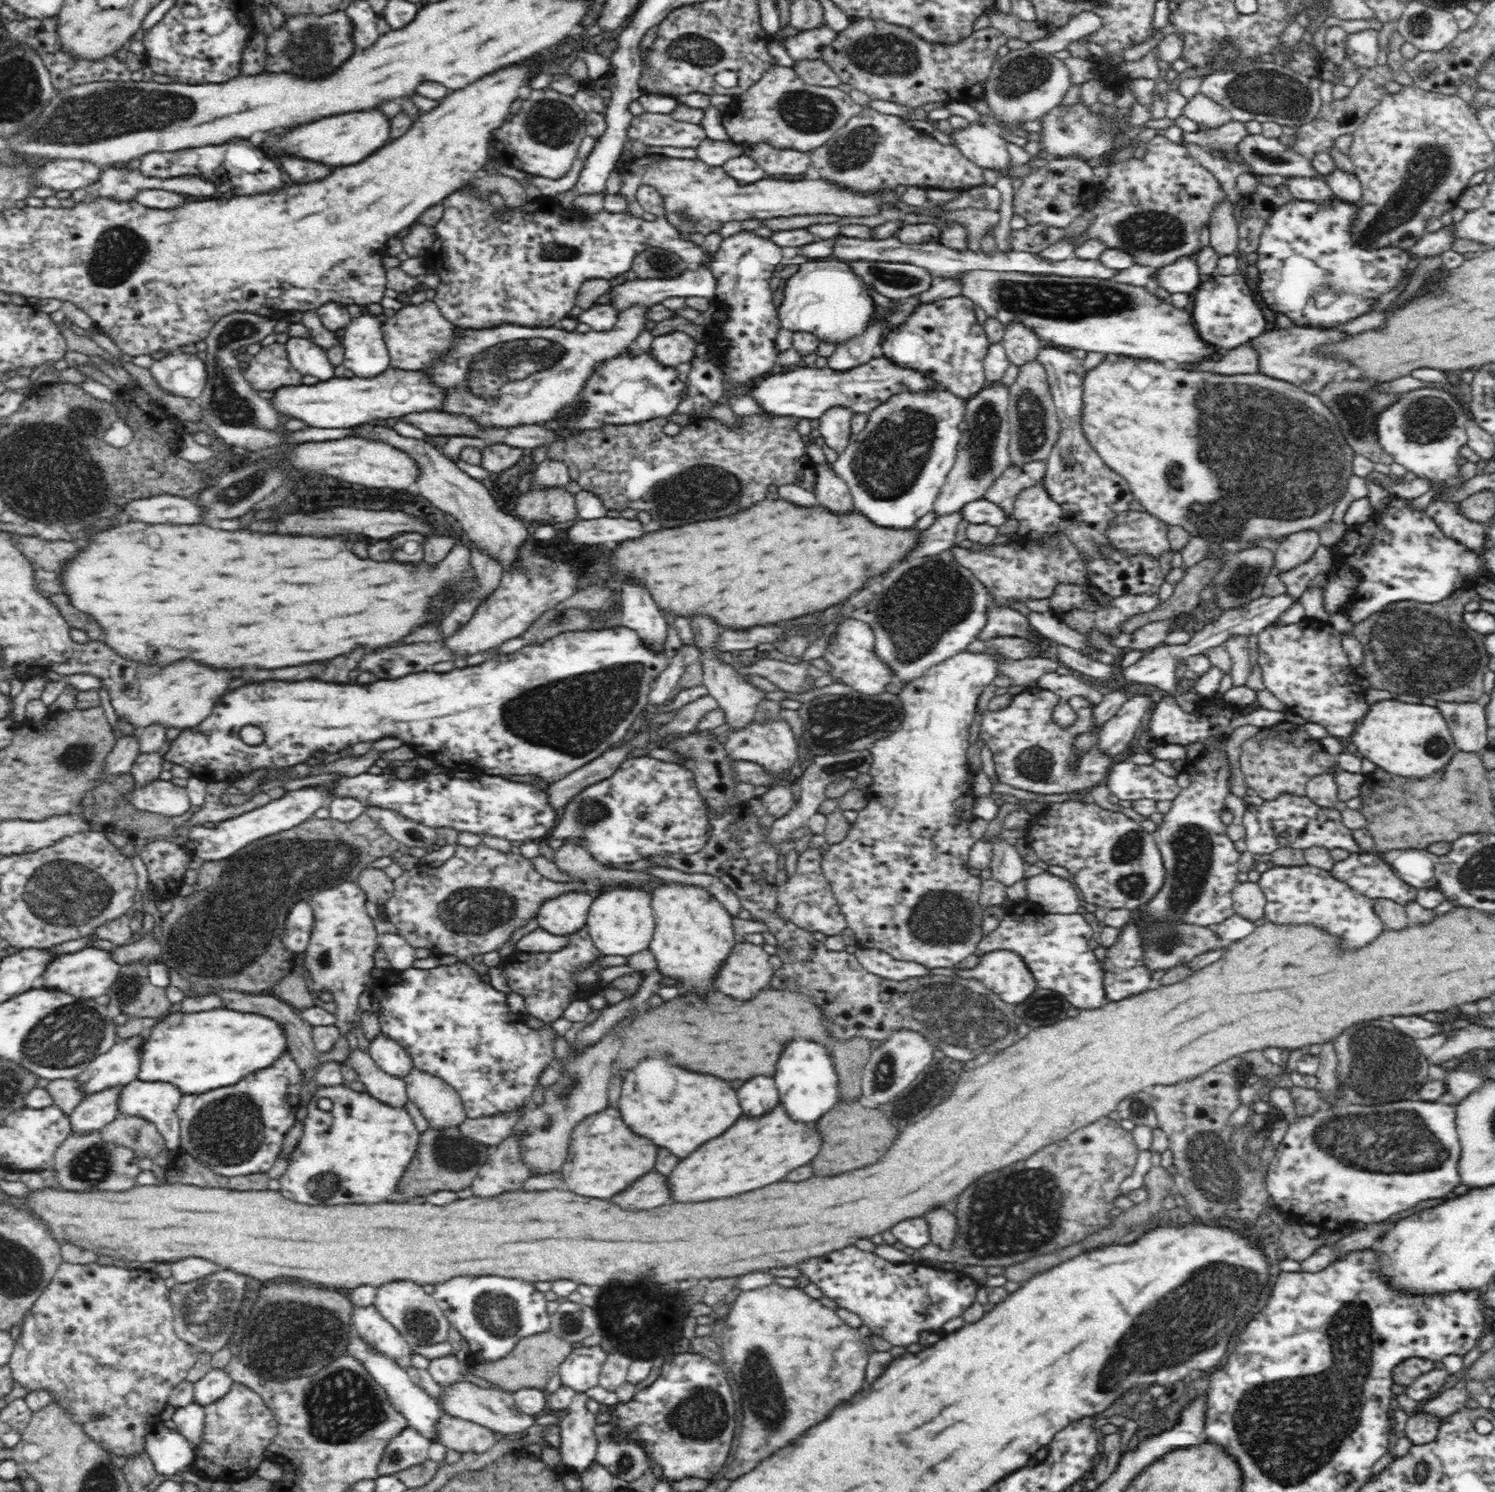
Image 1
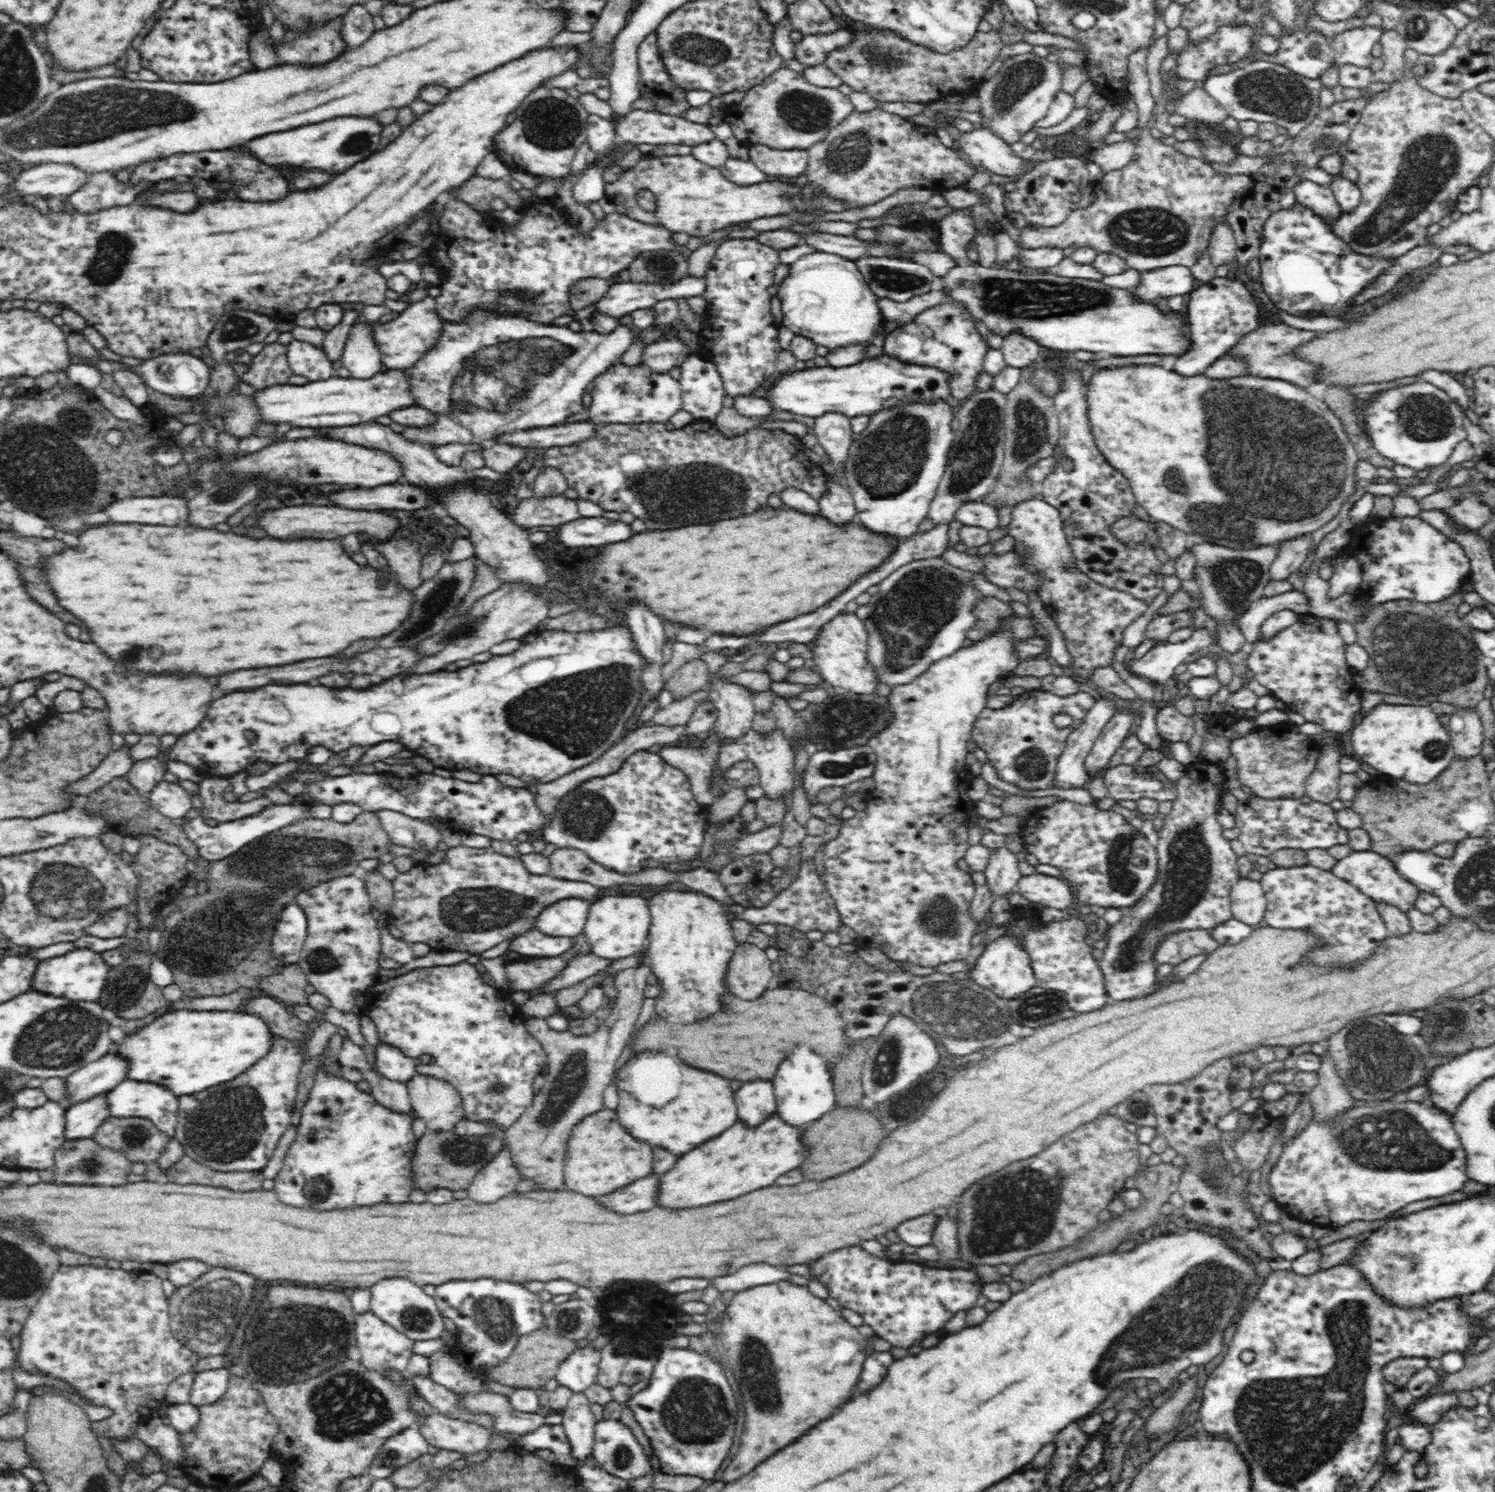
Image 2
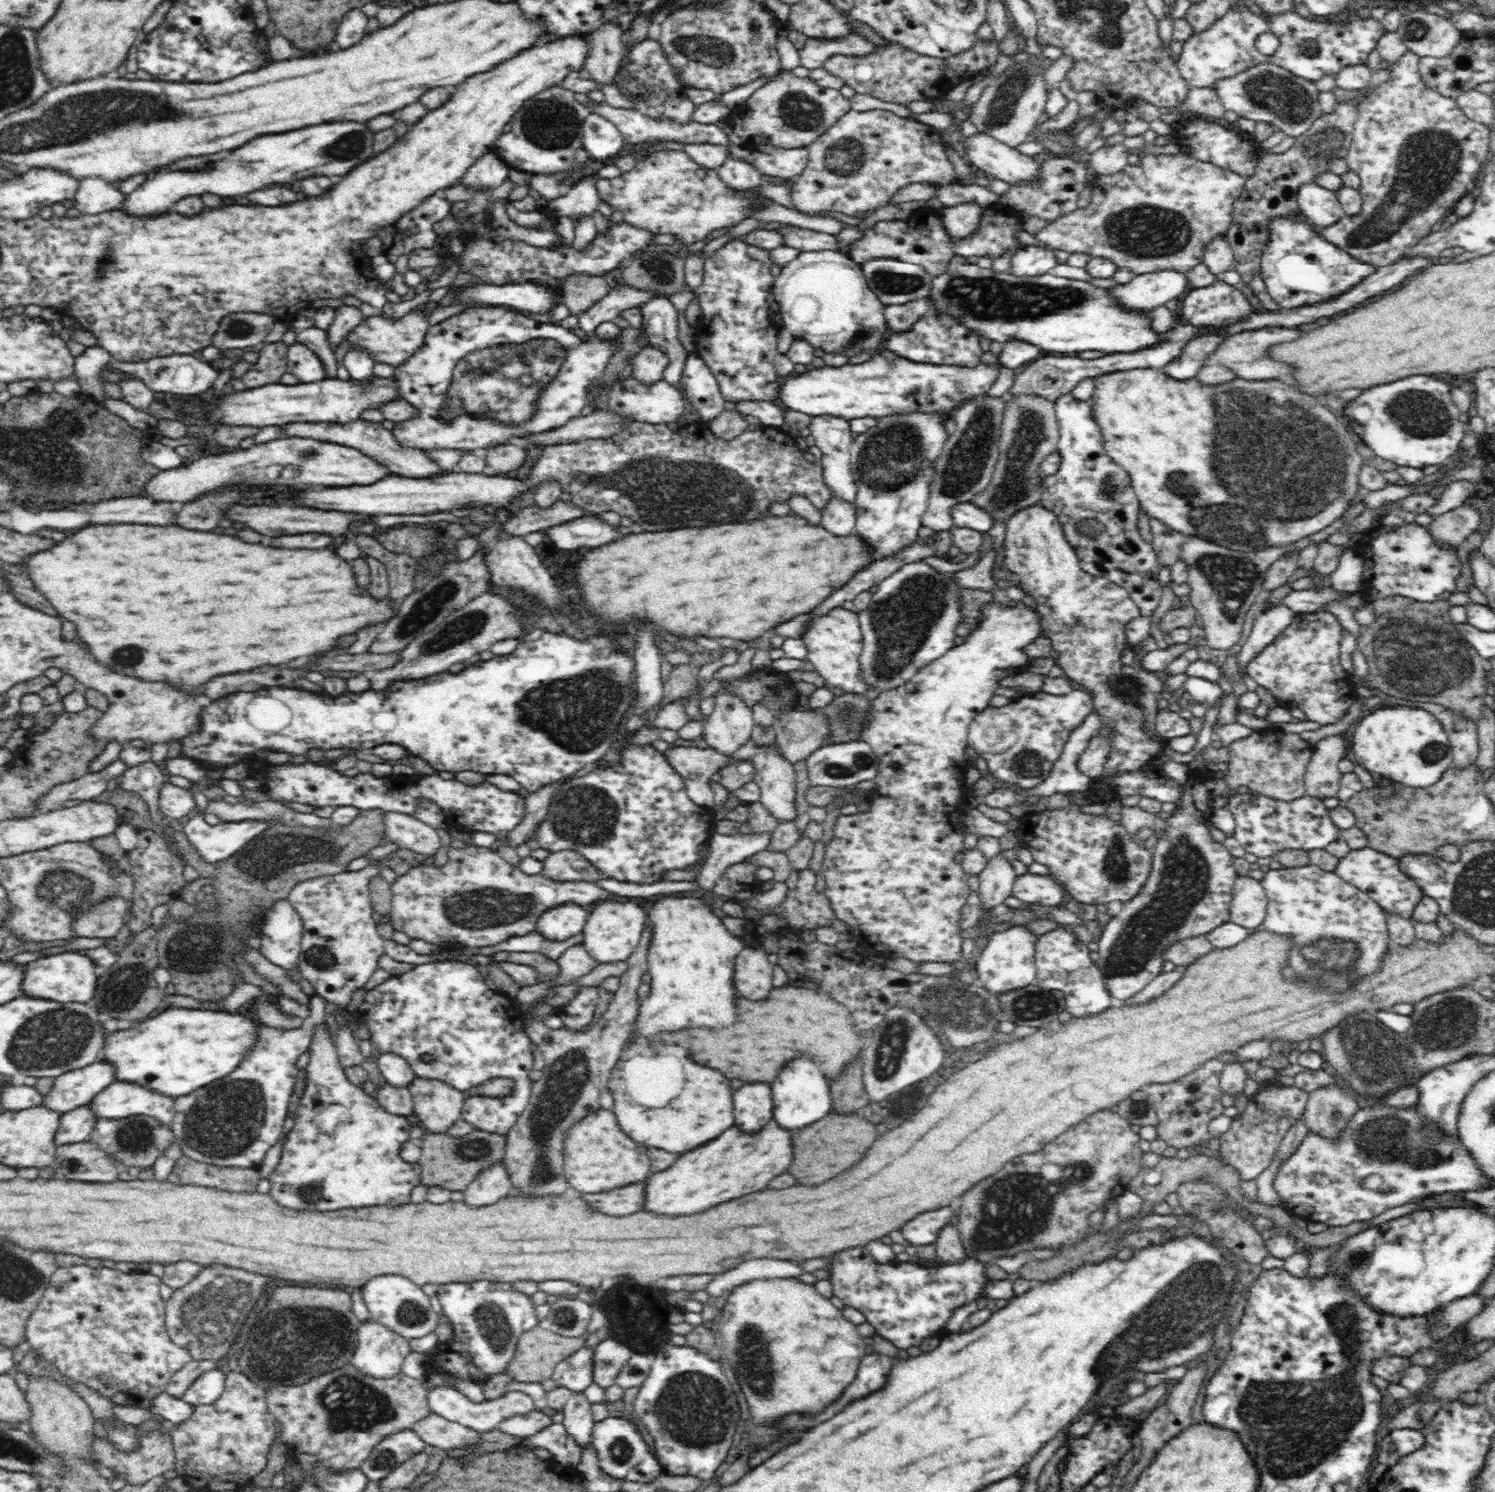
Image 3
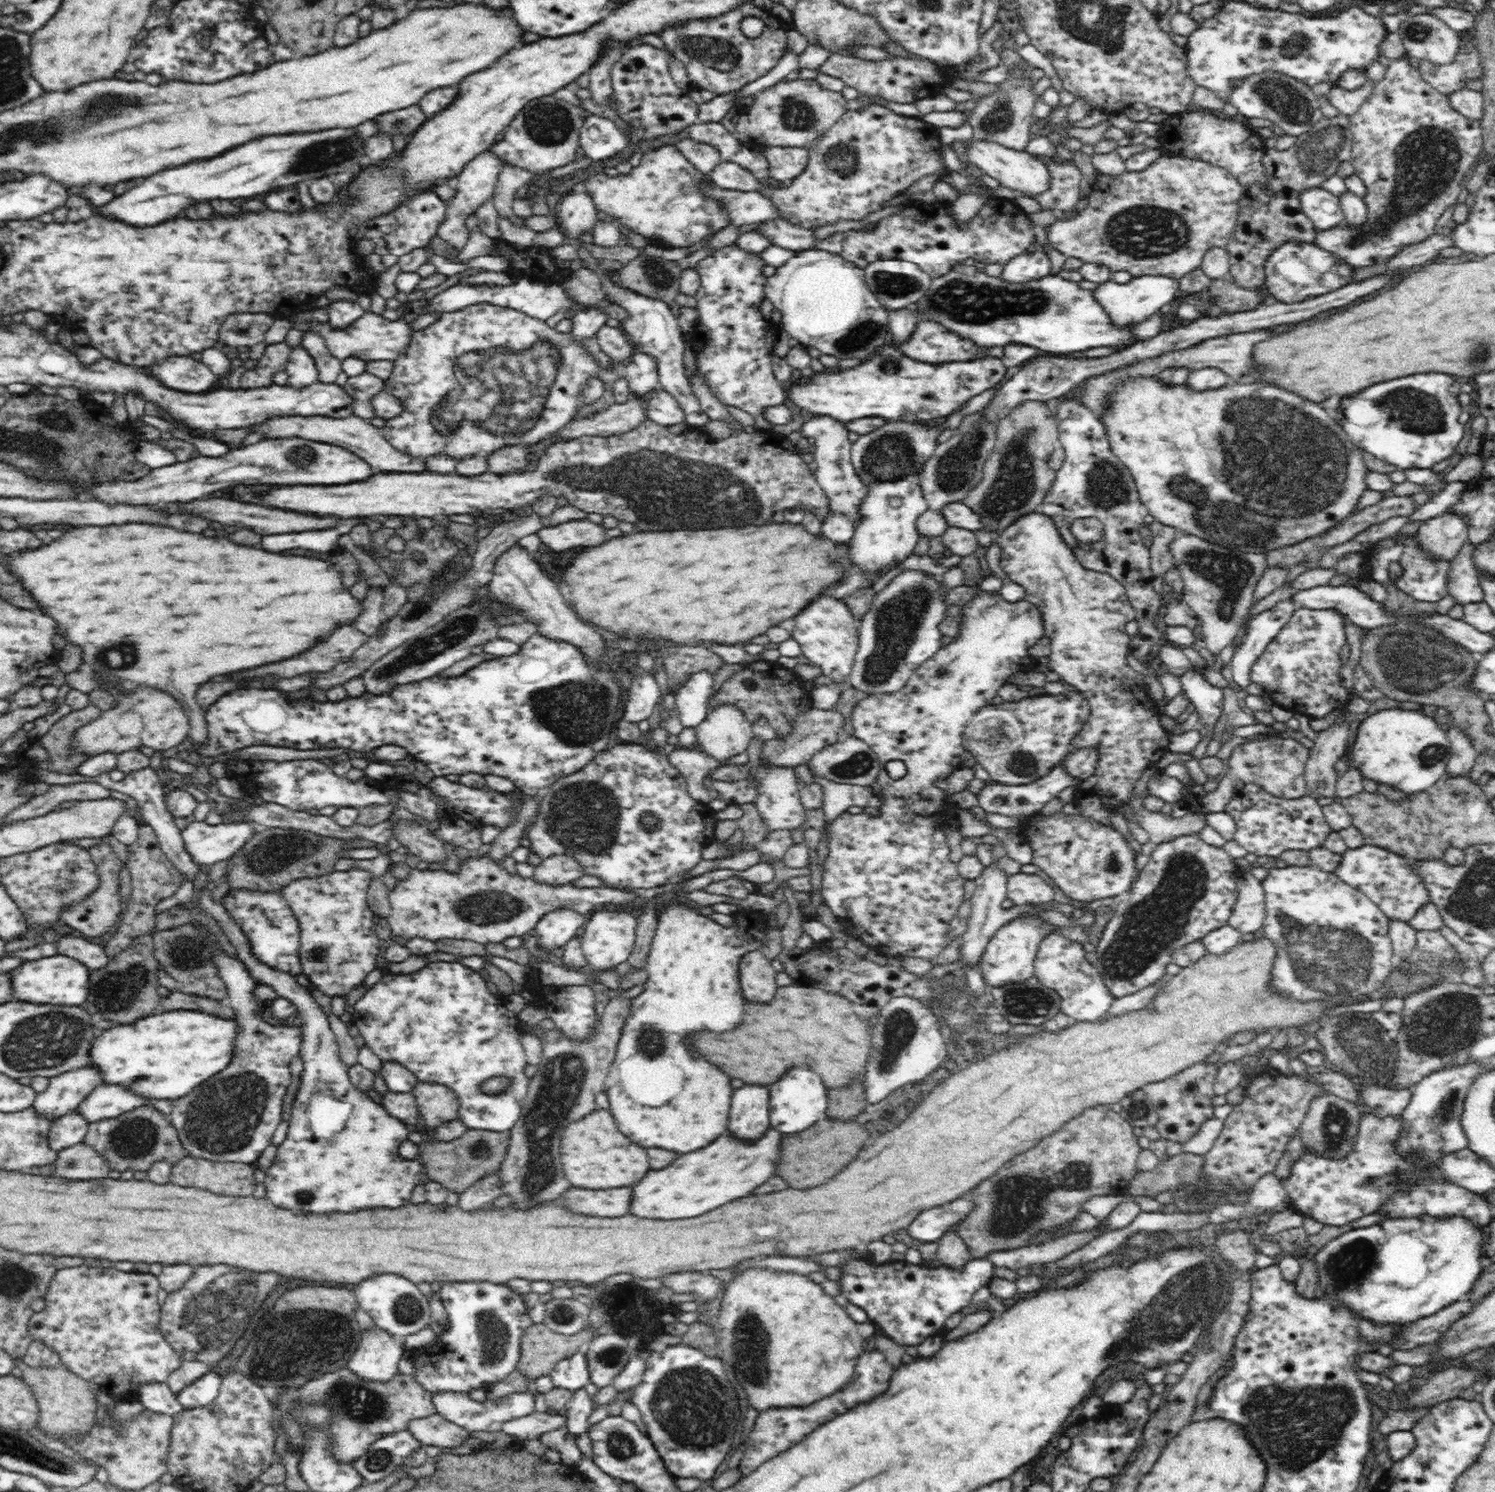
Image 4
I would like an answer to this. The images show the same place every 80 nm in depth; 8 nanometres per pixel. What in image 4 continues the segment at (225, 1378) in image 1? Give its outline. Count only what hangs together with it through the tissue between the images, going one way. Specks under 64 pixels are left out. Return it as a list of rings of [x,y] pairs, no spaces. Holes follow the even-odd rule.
[[[208,1371],[204,1376],[184,1387],[180,1392],[174,1393],[174,1397],[178,1399],[184,1409],[206,1406],[218,1396],[220,1382],[221,1376]]]

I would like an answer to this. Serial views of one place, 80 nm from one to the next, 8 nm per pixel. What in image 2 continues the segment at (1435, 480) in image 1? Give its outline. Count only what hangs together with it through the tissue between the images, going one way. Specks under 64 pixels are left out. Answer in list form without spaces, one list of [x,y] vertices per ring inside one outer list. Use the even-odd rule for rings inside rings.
[[[1414,382],[1412,386],[1400,386],[1380,394],[1368,396],[1366,402],[1358,402],[1358,423],[1370,437],[1372,446],[1383,457],[1396,465],[1413,470],[1428,470],[1444,464],[1458,442],[1467,438],[1464,426],[1464,412],[1446,391],[1428,382]],[[1380,402],[1384,406],[1380,406]]]

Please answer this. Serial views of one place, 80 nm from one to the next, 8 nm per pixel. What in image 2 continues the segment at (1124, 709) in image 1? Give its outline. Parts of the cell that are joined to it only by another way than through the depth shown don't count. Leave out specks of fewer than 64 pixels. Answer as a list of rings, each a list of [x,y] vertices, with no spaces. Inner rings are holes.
[[[1118,711],[1114,716],[1103,726],[1100,736],[1096,738],[1091,752],[1086,756],[1084,769],[1092,777],[1104,775],[1109,761],[1113,755],[1122,746],[1122,742],[1130,728],[1134,726],[1134,716],[1132,712]]]

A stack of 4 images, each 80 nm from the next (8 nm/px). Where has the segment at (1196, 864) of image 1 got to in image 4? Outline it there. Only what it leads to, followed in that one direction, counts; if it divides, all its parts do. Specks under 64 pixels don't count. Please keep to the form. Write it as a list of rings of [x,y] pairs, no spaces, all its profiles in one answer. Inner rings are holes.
[[[1198,834],[1179,836],[1154,846],[1154,851],[1138,874],[1138,880],[1134,882],[1130,894],[1126,900],[1116,905],[1115,913],[1105,925],[1096,947],[1097,960],[1093,966],[1101,974],[1112,996],[1123,998],[1148,986],[1160,984],[1168,976],[1166,969],[1173,963],[1174,952],[1178,947],[1198,941],[1210,931],[1227,924],[1238,900],[1237,880],[1241,875],[1232,860],[1222,847],[1208,846],[1198,838]]]

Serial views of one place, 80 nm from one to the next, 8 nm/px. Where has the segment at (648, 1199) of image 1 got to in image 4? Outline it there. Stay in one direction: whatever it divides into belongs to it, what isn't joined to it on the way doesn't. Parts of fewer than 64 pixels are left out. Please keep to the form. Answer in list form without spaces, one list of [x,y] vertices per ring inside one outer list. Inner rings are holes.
[[[570,1188],[562,1194],[562,1202],[574,1210],[574,1214],[594,1214],[604,1218],[624,1216],[632,1202],[632,1188],[616,1190],[578,1190]]]

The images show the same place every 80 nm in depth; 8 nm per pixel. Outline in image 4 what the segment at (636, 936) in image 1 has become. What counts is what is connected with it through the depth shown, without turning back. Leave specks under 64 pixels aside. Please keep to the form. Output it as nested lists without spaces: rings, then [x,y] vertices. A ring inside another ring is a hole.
[[[592,912],[580,938],[585,962],[599,972],[615,969],[617,965],[627,962],[634,951],[636,928],[636,918],[630,912]]]

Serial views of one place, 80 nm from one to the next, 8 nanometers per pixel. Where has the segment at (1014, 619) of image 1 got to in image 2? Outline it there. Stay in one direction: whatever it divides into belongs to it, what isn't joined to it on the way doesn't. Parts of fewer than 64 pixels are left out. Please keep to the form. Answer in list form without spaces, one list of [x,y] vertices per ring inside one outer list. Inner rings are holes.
[[[993,596],[980,598],[978,604],[973,609],[976,623],[973,628],[966,630],[966,638],[972,641],[984,638],[988,632],[996,630],[999,626],[999,619],[1010,617],[1011,615],[1014,615],[1014,612],[1012,612],[1010,606],[1007,606],[1004,601]]]

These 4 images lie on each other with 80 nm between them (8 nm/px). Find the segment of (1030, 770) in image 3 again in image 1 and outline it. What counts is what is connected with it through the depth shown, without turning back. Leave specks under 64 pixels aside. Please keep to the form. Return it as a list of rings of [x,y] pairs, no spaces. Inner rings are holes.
[[[1028,687],[1025,691],[1014,695],[1010,704],[1003,709],[990,711],[984,710],[979,718],[978,738],[982,739],[985,746],[993,753],[995,763],[995,771],[999,781],[1008,784],[1020,790],[1028,790],[1028,792],[1037,792],[1038,794],[1062,794],[1065,792],[1088,792],[1096,784],[1106,781],[1108,770],[1114,764],[1114,758],[1110,758],[1108,762],[1078,762],[1076,772],[1068,772],[1068,758],[1072,754],[1072,742],[1078,734],[1086,732],[1092,728],[1094,724],[1094,716],[1092,714],[1092,704],[1079,692],[1071,694],[1068,704],[1076,713],[1075,722],[1067,728],[1061,728],[1052,721],[1052,712],[1058,706],[1059,696],[1050,690],[1036,687]]]

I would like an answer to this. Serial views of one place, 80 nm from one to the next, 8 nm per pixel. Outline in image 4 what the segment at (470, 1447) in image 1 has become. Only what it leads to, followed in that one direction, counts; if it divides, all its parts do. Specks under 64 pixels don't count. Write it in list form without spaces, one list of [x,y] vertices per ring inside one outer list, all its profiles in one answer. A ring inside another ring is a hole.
[[[440,1413],[410,1421],[406,1430],[421,1446],[443,1449],[459,1447],[462,1442],[471,1438],[468,1430],[446,1420]]]

